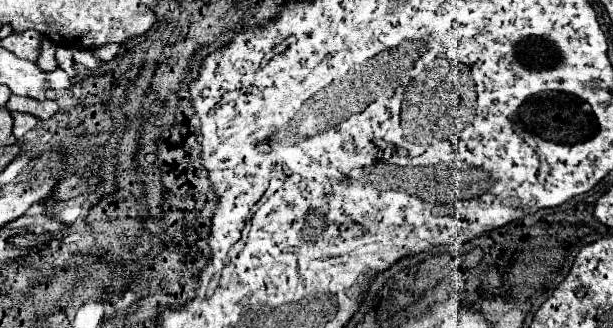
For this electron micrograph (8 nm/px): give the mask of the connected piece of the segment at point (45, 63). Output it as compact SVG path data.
M45 36L41 38L41 44L39 44L39 58L37 58L37 64L43 72L53 72L57 68L57 62L55 62L55 48L57 44L49 42Z

